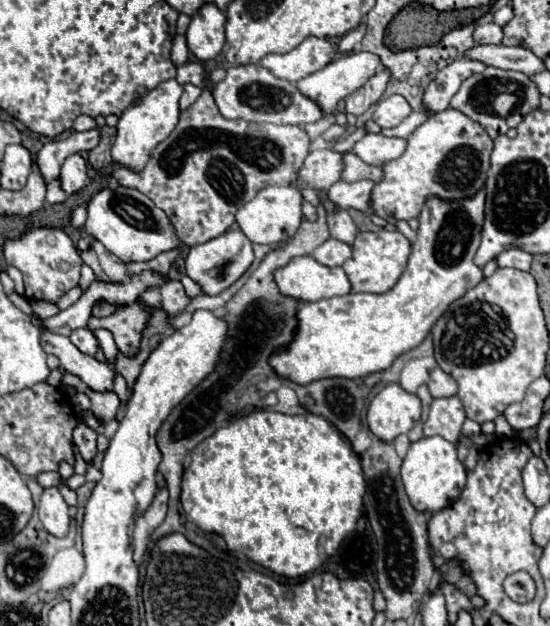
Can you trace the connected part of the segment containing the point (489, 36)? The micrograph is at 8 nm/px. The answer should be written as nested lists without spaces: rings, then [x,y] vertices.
[[[496,23],[478,25],[474,29],[474,41],[476,43],[500,43],[502,41],[502,27]]]

